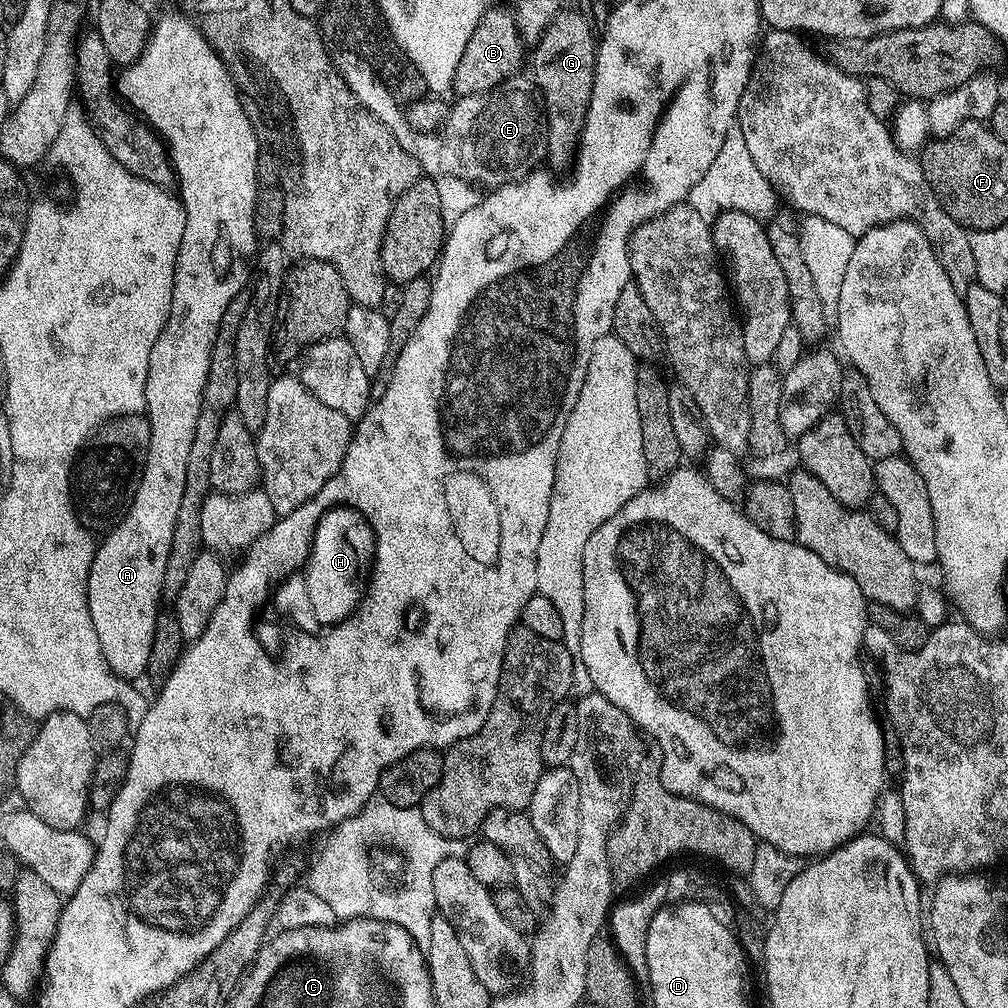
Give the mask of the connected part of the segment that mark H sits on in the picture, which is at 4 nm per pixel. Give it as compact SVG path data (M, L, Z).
M344 520L344 524L319 524L315 528L320 532L316 536L316 553L310 554L312 604L315 605L316 619L323 624L339 624L348 619L360 605L360 588L363 583L363 571L367 567L368 552L371 551L371 532L364 528L364 520Z

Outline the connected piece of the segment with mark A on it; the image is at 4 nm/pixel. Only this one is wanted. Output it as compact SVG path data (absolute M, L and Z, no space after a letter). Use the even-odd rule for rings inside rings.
M175 11L166 13L161 20L157 19L153 23L152 35L148 37L148 45L144 47L144 53L133 64L127 65L121 71L124 72L121 76L119 73L114 84L119 99L164 141L164 146L168 149L168 158L172 161L172 169L176 171L176 184L178 189L180 188L178 199L186 222L186 230L182 230L182 242L176 255L170 314L166 326L162 326L162 334L158 334L158 338L150 350L150 358L148 359L148 377L144 387L144 412L150 426L150 446L148 447L148 457L144 463L144 473L126 518L103 537L103 539L105 538L104 541L101 539L97 543L96 553L92 559L90 574L88 575L88 609L94 626L94 634L98 634L98 646L102 646L102 654L108 663L109 673L113 677L124 676L120 678L128 682L135 681L137 679L135 676L141 675L143 677L148 671L150 646L154 642L156 621L162 612L160 604L162 605L164 579L166 578L166 558L170 558L170 538L174 538L174 522L178 522L178 506L182 506L182 490L186 486L186 458L190 454L190 442L194 442L194 426L198 422L198 410L202 406L202 390L206 386L206 374L210 374L212 343L218 338L218 326L222 326L222 314L226 314L226 306L230 306L230 302L234 302L234 298L239 292L245 291L250 280L250 269L253 267L254 257L258 252L254 216L258 195L258 154L262 147L262 141L256 137L257 125L246 114L240 92L237 90L236 83L232 80L227 66L212 48L207 38L201 34L200 27L196 25L195 20L189 18L183 11Z

